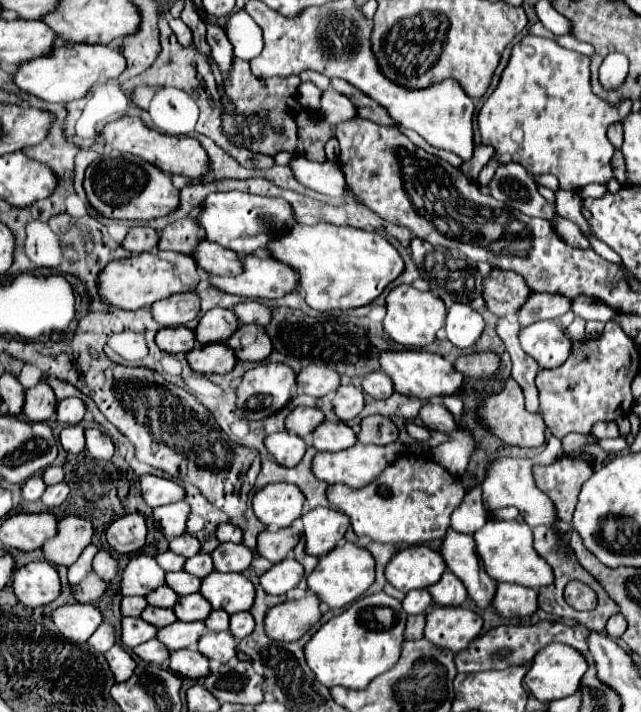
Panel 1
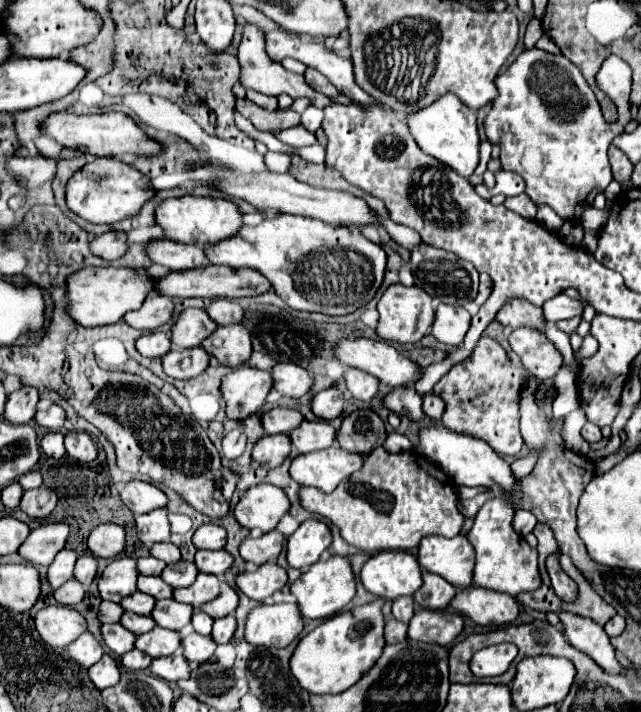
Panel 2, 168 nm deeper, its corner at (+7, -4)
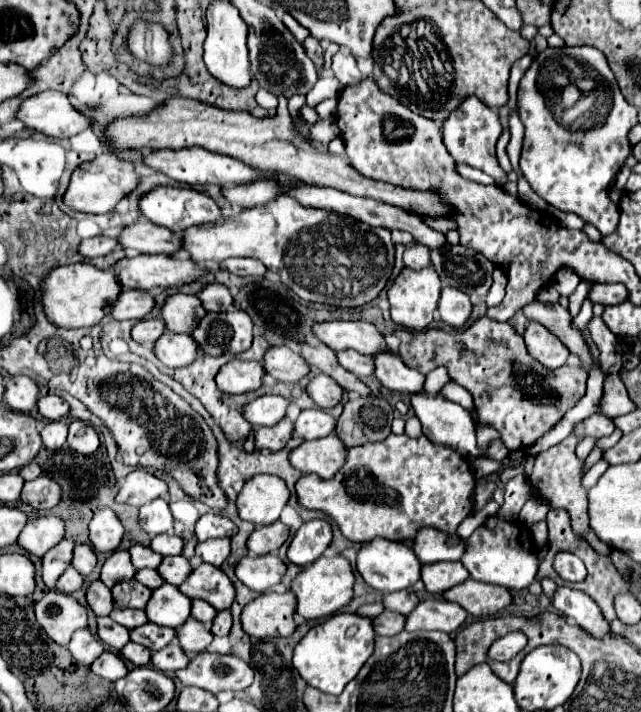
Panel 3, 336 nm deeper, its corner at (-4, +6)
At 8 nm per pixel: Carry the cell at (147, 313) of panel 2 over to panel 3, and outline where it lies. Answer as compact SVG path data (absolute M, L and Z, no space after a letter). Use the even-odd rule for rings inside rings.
M124 290L124 294L120 294L110 316L116 320L142 320L154 310L154 306L156 306L156 302L150 292Z

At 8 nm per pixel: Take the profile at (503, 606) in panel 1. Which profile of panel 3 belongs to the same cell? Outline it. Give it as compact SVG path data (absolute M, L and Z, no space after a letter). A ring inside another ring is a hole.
M466 580L460 586L444 592L444 598L460 604L468 614L476 618L492 616L512 604L512 594L504 586L492 586L476 580Z

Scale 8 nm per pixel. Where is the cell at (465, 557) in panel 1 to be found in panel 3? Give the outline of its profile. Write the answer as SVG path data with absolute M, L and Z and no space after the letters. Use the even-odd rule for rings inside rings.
M424 528L414 538L414 552L422 564L440 560L460 560L466 552L466 542L458 534L446 534L436 528Z

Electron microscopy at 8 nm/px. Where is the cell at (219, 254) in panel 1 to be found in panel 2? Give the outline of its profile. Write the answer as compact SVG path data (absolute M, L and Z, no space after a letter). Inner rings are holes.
M167 238L151 240L147 246L149 260L153 264L161 264L169 270L191 270L207 264L205 250L193 244L181 244Z

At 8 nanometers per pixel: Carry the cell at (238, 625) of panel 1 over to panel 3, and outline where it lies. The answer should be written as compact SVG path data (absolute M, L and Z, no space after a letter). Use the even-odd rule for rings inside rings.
M222 610L218 612L218 616L214 618L214 624L212 624L212 634L214 636L226 636L232 628L232 612L230 610Z

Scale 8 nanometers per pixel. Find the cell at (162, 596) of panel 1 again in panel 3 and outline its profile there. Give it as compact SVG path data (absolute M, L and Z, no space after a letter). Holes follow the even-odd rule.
M138 580L134 582L120 582L112 588L112 596L116 602L116 608L144 608L148 604L148 598L152 596L152 590Z

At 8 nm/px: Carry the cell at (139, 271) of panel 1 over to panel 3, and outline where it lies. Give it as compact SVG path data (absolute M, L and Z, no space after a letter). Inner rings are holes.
M92 264L60 266L44 278L44 312L48 320L60 328L88 328L98 324L112 312L112 304L118 300L122 284L112 270L100 270Z

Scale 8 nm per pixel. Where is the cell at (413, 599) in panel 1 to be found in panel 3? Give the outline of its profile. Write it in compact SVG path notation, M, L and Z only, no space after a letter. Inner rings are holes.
M402 590L402 592L396 592L396 594L386 594L384 596L386 610L400 612L400 614L410 614L418 606L418 602L420 602L418 596L410 590Z

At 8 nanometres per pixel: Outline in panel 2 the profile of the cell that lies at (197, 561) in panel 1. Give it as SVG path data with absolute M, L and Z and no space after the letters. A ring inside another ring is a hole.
M177 562L177 564L169 564L165 566L165 570L161 572L161 578L173 586L173 588L185 588L189 584L193 584L197 576L197 568L193 562Z

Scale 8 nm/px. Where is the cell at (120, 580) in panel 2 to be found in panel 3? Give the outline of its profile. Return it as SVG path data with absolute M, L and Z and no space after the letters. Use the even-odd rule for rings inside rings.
M116 550L116 552L112 552L112 556L104 562L102 572L100 572L100 580L102 580L108 588L112 588L112 586L118 584L118 582L132 580L134 574L136 574L136 568L132 566L130 552L128 552L128 550Z

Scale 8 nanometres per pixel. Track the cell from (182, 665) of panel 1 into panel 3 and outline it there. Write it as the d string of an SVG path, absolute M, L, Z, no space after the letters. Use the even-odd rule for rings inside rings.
M170 644L170 646L162 648L160 652L152 654L152 666L162 672L176 672L188 664L190 664L190 658L180 648L180 644Z

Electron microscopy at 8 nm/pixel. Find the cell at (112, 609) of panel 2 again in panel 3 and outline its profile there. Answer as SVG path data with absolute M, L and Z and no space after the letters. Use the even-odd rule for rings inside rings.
M94 580L88 588L88 606L96 612L96 616L108 616L114 610L114 600L110 588L102 580Z

